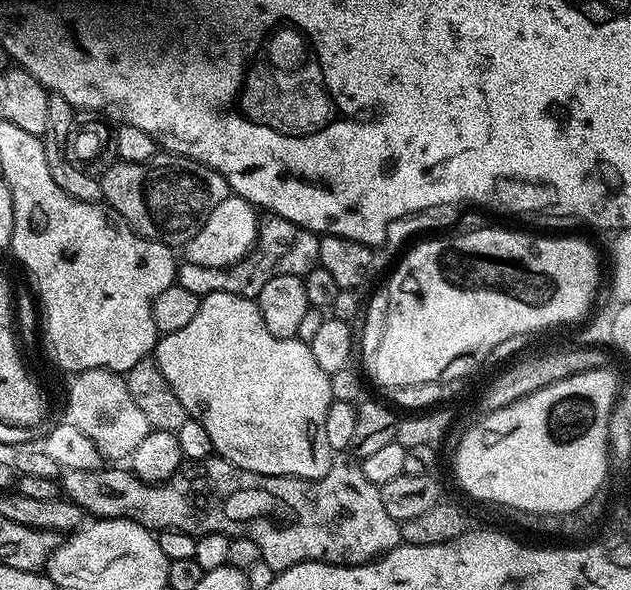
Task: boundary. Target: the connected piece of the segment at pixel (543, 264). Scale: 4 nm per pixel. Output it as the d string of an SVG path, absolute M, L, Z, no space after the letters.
M481 227L450 239L416 243L402 257L389 279L385 328L369 363L368 375L381 387L407 389L424 382L435 383L440 380L440 373L456 364L457 359L464 355L476 357L480 350L491 347L505 335L558 320L570 325L580 315L590 314L589 306L599 286L594 276L599 268L597 255L592 245L581 239L552 239L549 235L524 235L521 231L504 231L501 227Z

